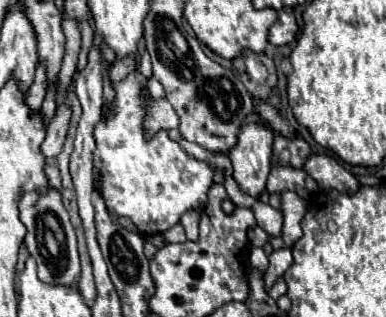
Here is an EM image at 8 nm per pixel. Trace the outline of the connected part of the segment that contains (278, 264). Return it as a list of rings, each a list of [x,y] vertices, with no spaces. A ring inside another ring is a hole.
[[[282,248],[282,250],[274,250],[270,256],[270,266],[264,274],[264,288],[270,292],[272,284],[288,270],[288,266],[292,264],[292,254],[290,248]]]

